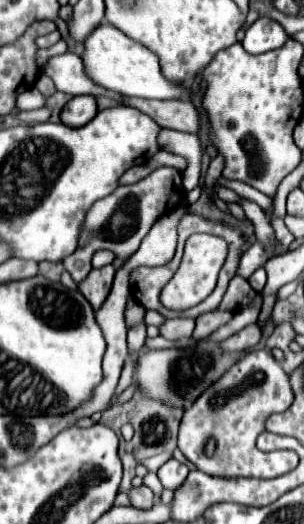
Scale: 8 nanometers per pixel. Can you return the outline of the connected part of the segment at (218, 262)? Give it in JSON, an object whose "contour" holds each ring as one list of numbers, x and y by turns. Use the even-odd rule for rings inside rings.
{"contour":[[196,233,186,241,186,249,184,249,184,257,182,257,182,265,176,271,176,275,172,277,172,281,168,281,168,285,162,289,160,301,164,307,168,309,188,309,198,305,200,301,204,301,216,287,218,281,218,273,226,261,228,255,228,243,222,237,216,235,208,235,208,233]]}

